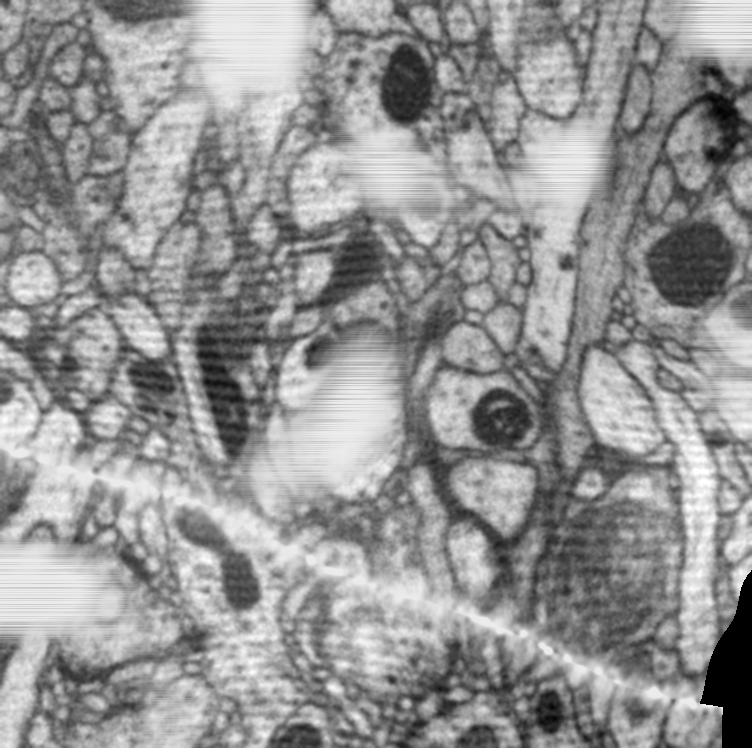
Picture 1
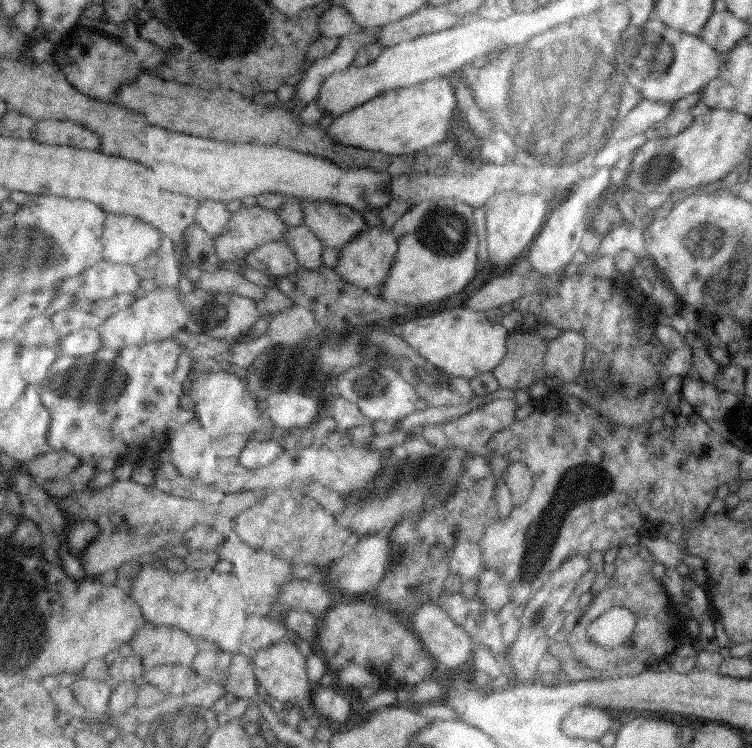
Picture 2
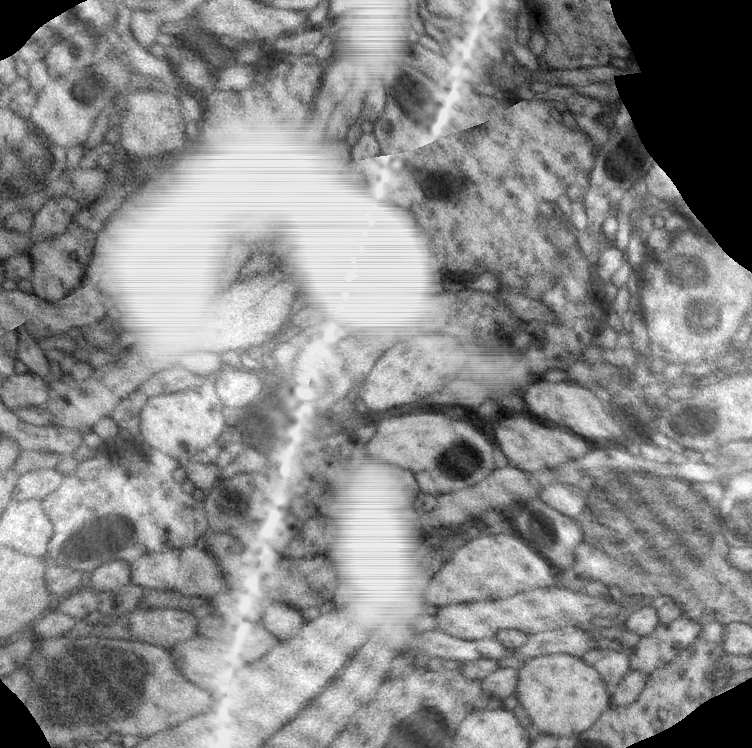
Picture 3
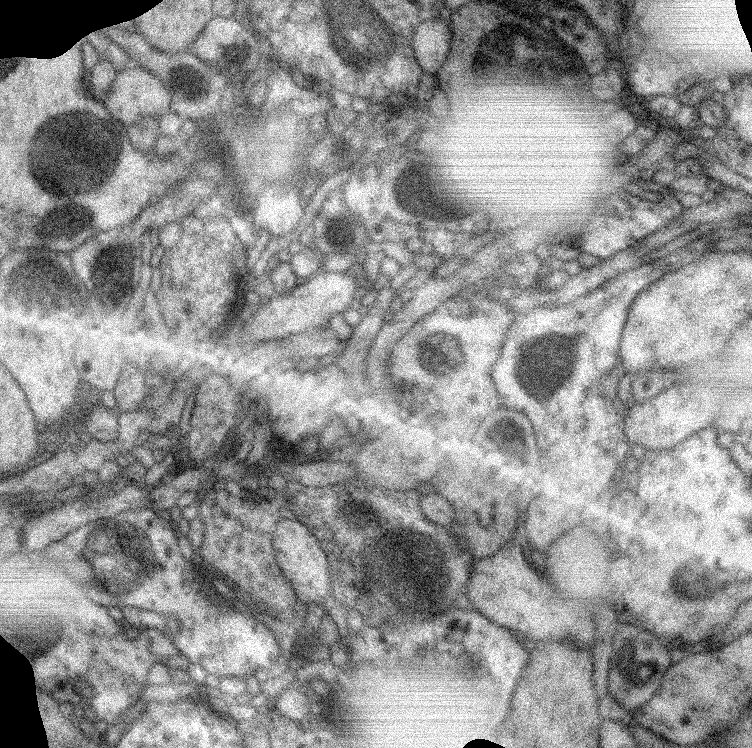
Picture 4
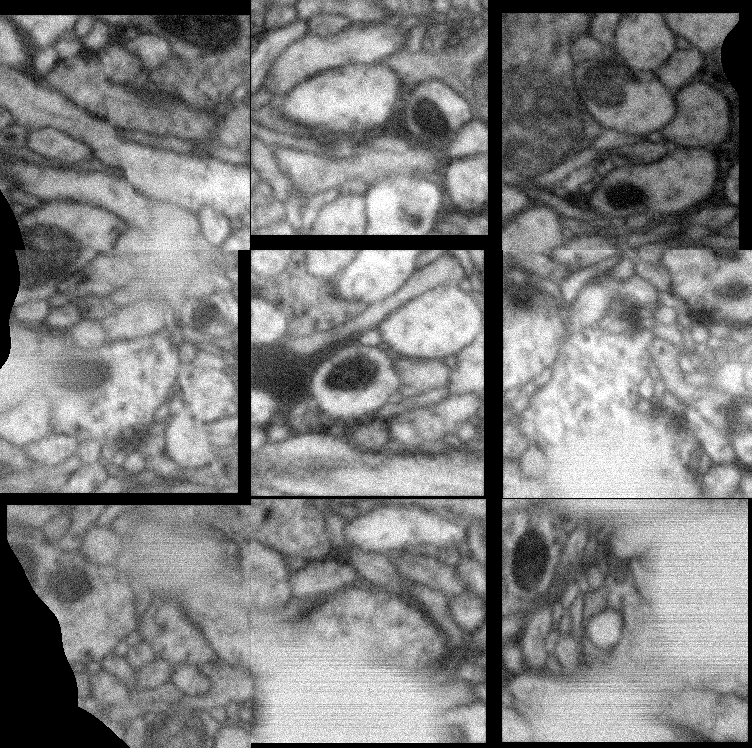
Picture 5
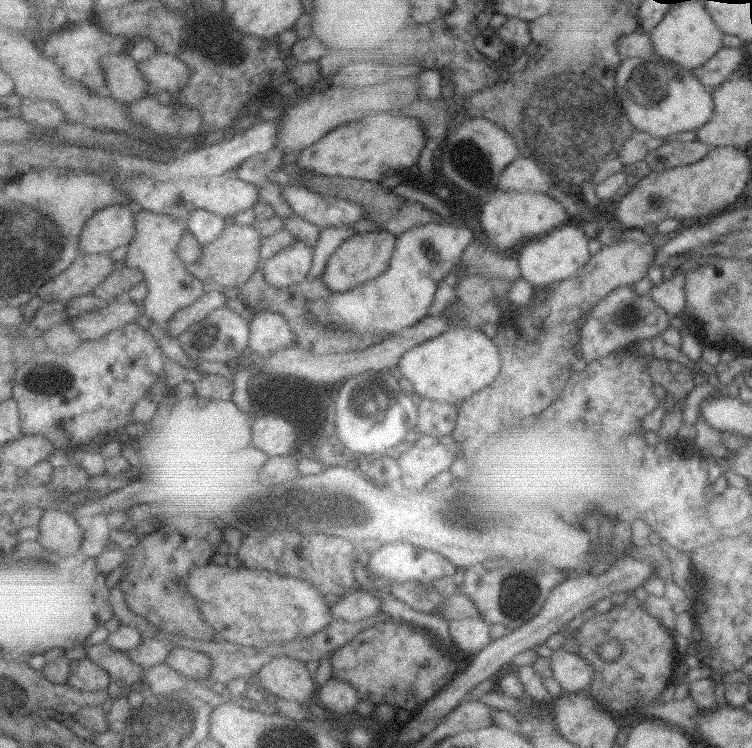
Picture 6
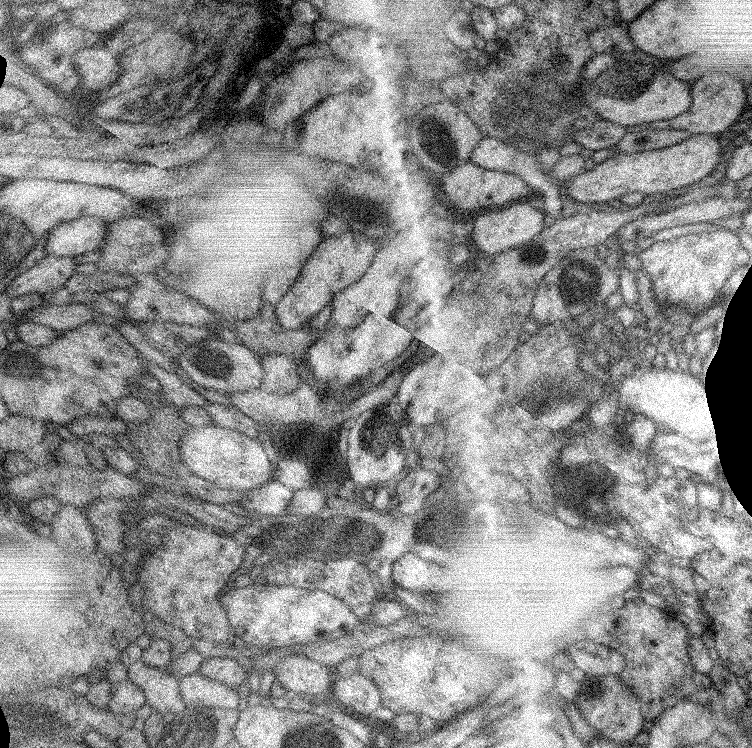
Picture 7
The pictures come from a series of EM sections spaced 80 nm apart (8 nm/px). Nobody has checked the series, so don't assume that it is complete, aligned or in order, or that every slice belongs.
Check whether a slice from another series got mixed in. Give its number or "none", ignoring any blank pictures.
4

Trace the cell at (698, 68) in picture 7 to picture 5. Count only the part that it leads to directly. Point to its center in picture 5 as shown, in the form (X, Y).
(680, 68)

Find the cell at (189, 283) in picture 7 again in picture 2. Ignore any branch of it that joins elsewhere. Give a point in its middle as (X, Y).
(249, 229)

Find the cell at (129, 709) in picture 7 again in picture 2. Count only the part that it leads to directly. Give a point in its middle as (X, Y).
(97, 697)

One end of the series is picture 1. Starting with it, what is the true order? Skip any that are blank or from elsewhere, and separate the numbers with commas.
1, 2, 3, 5, 6, 7

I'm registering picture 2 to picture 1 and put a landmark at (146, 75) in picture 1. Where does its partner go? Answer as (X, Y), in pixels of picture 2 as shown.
(99, 618)

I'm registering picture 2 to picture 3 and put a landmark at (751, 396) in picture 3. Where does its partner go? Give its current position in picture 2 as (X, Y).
(711, 158)

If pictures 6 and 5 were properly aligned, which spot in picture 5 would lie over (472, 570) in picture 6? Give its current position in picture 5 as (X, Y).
(478, 536)

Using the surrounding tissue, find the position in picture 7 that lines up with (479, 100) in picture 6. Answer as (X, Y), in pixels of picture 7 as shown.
(444, 79)

